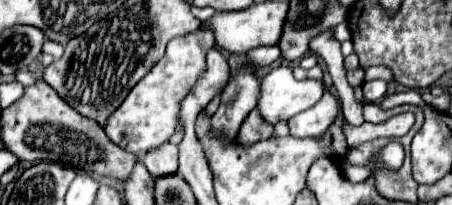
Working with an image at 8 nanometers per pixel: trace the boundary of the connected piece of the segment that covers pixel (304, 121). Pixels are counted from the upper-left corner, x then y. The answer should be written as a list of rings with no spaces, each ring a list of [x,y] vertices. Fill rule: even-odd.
[[[324,89],[322,99],[318,101],[318,105],[294,115],[288,121],[290,127],[290,135],[292,137],[314,137],[314,139],[322,139],[322,135],[326,133],[326,129],[334,123],[336,115],[340,111],[340,101],[338,97]]]

